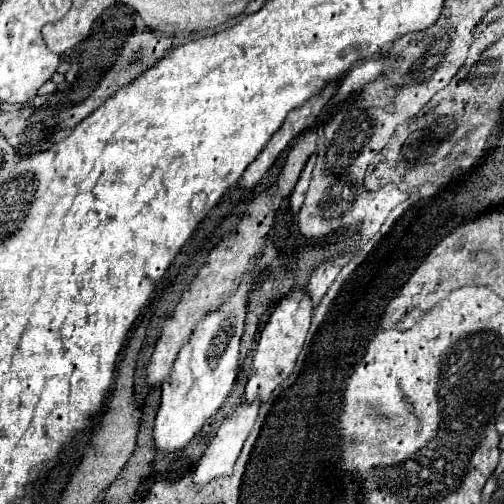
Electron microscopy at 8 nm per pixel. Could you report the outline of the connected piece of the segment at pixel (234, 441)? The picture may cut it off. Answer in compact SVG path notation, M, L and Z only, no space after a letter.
M240 402L236 410L224 418L224 422L218 426L214 438L208 444L208 450L198 462L198 468L194 472L196 484L206 484L216 476L232 474L232 466L236 458L240 456L240 450L252 430L252 424L256 420L260 402Z

